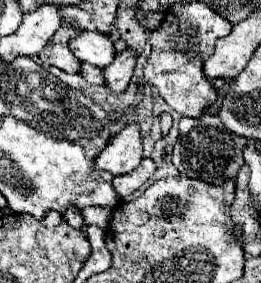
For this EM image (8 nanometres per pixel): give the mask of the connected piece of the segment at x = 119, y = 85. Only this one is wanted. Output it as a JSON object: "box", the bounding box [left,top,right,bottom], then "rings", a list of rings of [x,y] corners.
{"box":[104,49,138,93],"rings":[[[124,49],[116,55],[116,59],[104,67],[104,79],[106,79],[106,87],[110,87],[114,93],[122,93],[134,73],[136,67],[136,59],[138,53],[134,49]]]}

